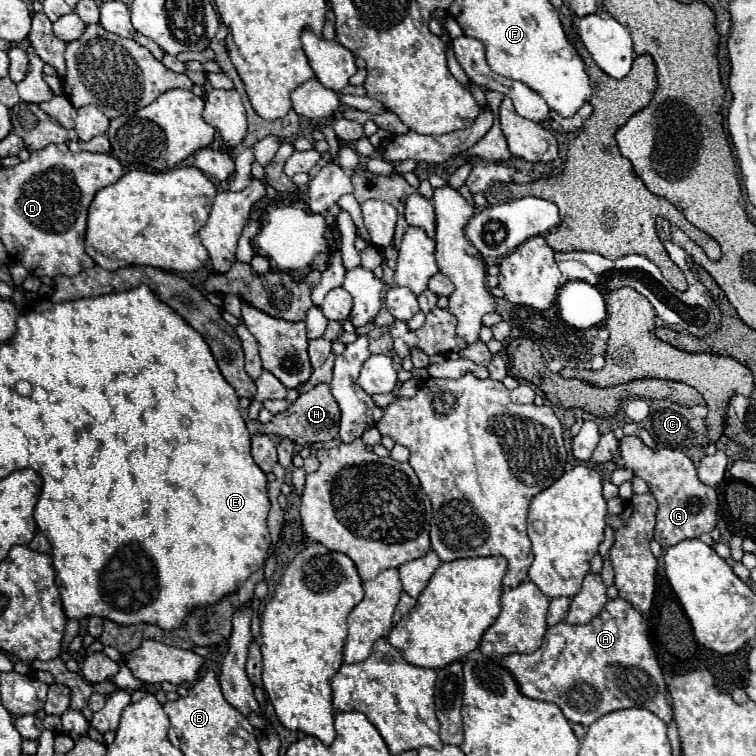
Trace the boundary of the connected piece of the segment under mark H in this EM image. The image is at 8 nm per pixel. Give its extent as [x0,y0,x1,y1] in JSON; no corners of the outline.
[260,384,340,444]

